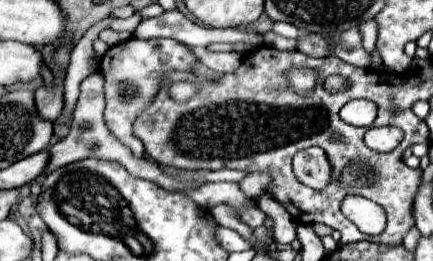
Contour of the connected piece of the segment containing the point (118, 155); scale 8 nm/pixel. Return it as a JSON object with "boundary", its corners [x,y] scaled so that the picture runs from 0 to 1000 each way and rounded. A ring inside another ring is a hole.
{"boundary":[[[231,272],[212,280],[208,295],[199,295],[185,326],[185,372],[180,372],[180,395],[176,395],[176,418],[171,418],[171,441],[166,441],[166,487],[162,487],[162,510],[134,540],[129,556],[120,556],[111,579],[115,594],[115,625],[111,625],[111,648],[83,686],[88,701],[120,655],[148,640],[148,632],[162,632],[171,617],[189,617],[189,609],[208,609],[208,602],[226,602],[226,609],[254,609],[254,617],[277,617],[291,655],[300,655],[300,670],[314,670],[323,686],[337,686],[337,693],[356,693],[360,709],[388,724],[388,732],[402,732],[402,724],[430,724],[430,716],[457,716],[457,709],[439,709],[439,701],[425,701],[425,693],[411,693],[411,686],[397,686],[388,678],[379,655],[365,648],[360,625],[346,625],[346,617],[333,617],[333,609],[314,609],[305,594],[305,579],[296,563],[286,563],[282,548],[273,548],[273,533],[263,517],[254,517],[240,456],[236,456],[236,433],[240,433],[240,295]]]}

